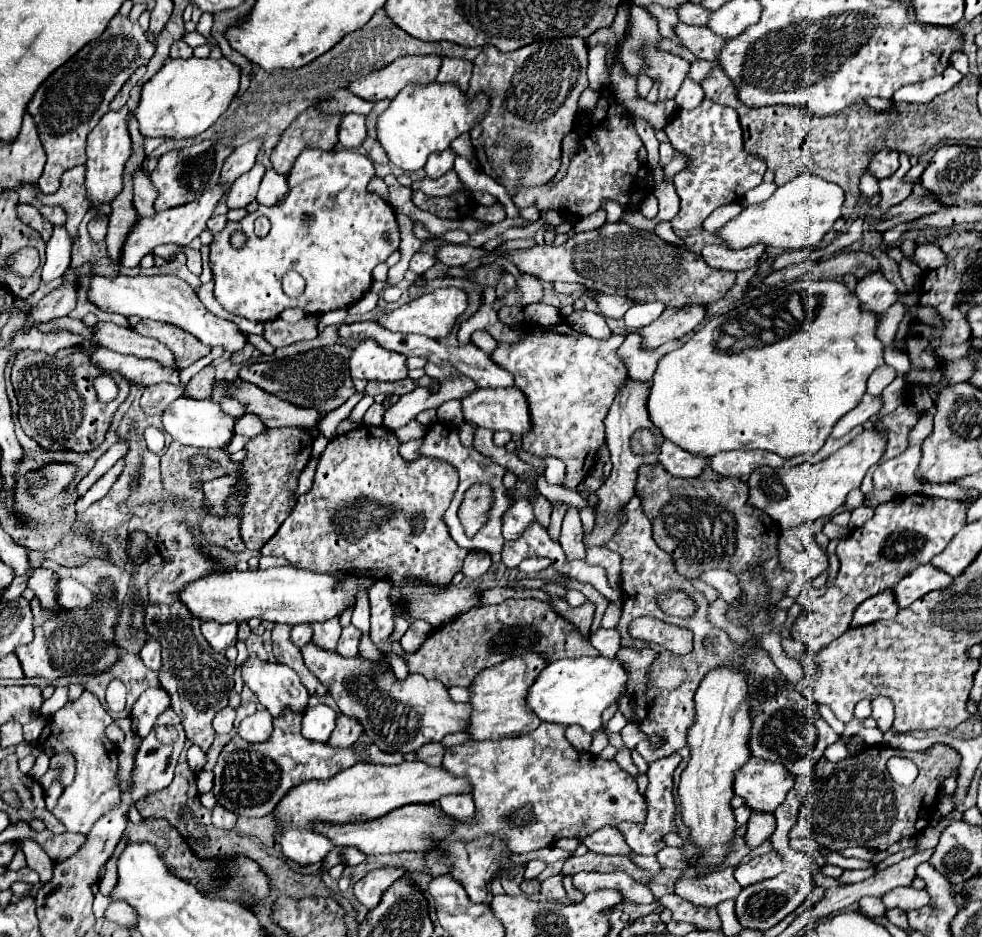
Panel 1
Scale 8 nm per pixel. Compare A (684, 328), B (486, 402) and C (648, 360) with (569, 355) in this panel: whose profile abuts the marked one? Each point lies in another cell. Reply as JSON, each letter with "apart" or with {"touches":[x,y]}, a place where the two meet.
{"A":"apart","B":{"touches":[528,408]},"C":{"touches":[620,358]}}

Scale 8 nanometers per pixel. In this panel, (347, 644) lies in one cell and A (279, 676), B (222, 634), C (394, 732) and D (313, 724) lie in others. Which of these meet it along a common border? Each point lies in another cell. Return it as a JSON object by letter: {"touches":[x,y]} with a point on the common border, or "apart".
{"A":"apart","B":"apart","C":{"touches":[349,657]},"D":"apart"}

